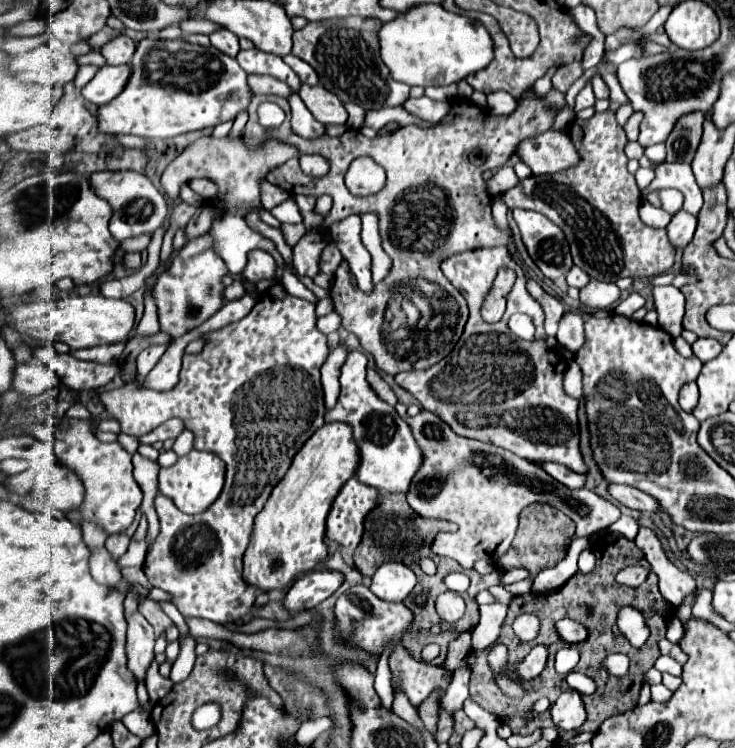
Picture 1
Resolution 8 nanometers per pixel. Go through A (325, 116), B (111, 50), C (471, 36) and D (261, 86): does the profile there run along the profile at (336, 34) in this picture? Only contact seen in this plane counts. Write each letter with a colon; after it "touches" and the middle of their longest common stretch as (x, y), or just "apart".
A: touches (331, 92)
B: apart
C: touches (385, 63)
D: apart

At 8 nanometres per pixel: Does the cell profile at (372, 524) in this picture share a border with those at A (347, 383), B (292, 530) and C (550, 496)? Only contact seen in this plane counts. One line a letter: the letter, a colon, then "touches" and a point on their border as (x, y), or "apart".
A: touches (394, 492)
B: apart
C: touches (424, 516)

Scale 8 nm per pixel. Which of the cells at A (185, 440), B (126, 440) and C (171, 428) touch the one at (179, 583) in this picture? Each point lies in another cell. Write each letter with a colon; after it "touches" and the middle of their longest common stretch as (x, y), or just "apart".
A: touches (192, 436)
B: touches (128, 434)
C: touches (164, 422)

